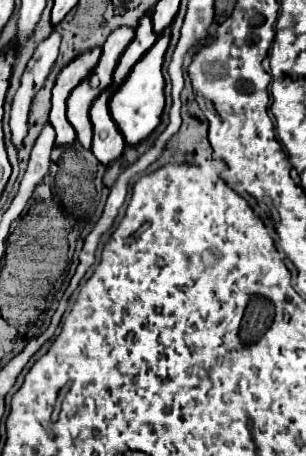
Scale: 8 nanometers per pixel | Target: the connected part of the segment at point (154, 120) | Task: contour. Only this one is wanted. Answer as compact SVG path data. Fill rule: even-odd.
M165 29L155 45L143 55L143 59L139 59L139 63L131 69L131 73L127 75L127 79L119 85L117 93L113 93L111 101L109 101L109 111L111 111L111 117L115 119L115 123L119 125L123 137L125 137L125 143L129 145L137 145L141 143L145 137L149 137L155 127L159 125L161 121L161 113L163 113L163 107L165 107L165 95L163 95L163 87L165 87L165 79L161 75L161 65L163 65L163 55L165 55L165 49L169 45L169 29Z

